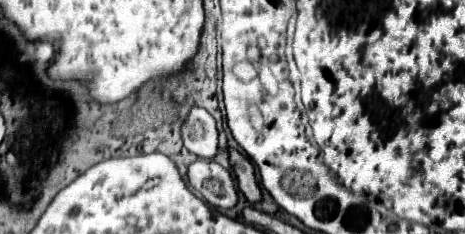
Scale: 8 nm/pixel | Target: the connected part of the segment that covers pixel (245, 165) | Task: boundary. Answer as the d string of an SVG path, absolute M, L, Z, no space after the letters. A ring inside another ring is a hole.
M228 148L228 154L230 154L230 164L232 164L234 178L236 178L236 184L238 184L240 192L248 198L248 202L260 202L262 192L260 192L260 186L256 182L254 166L250 164L250 160L246 156L242 156L234 148Z

